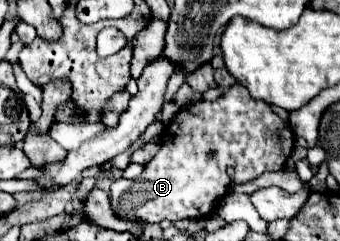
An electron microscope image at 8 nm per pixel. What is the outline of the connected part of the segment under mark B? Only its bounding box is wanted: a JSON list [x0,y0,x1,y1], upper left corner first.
[110,83,294,223]

